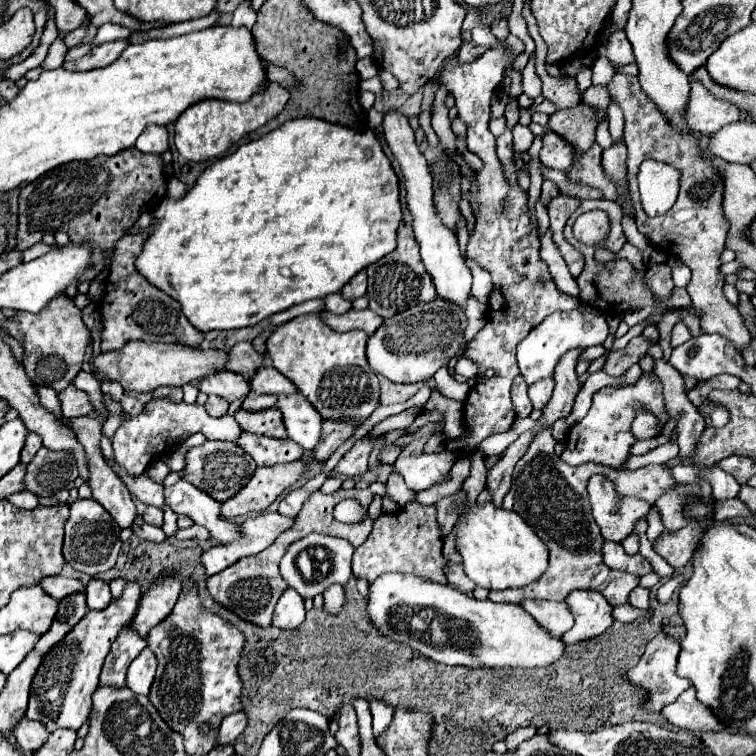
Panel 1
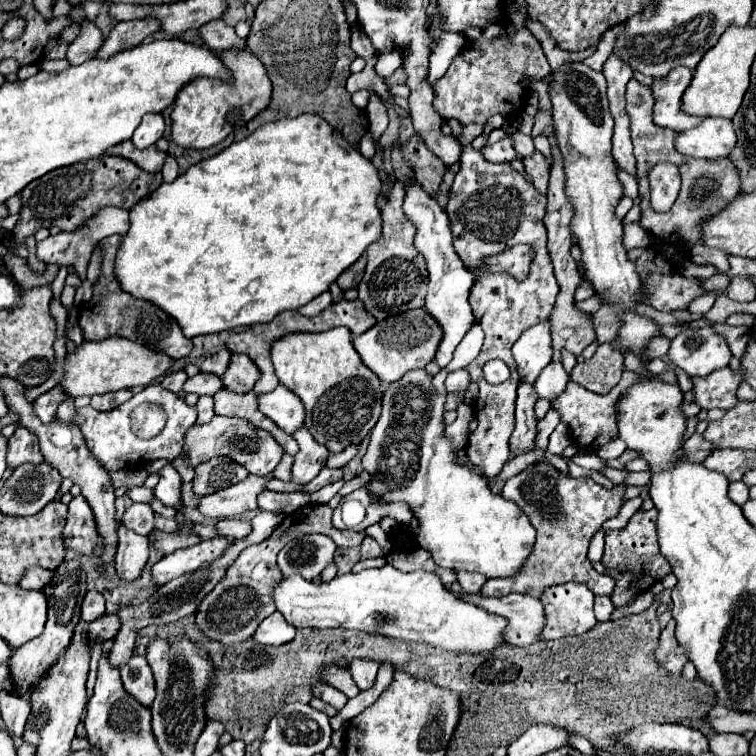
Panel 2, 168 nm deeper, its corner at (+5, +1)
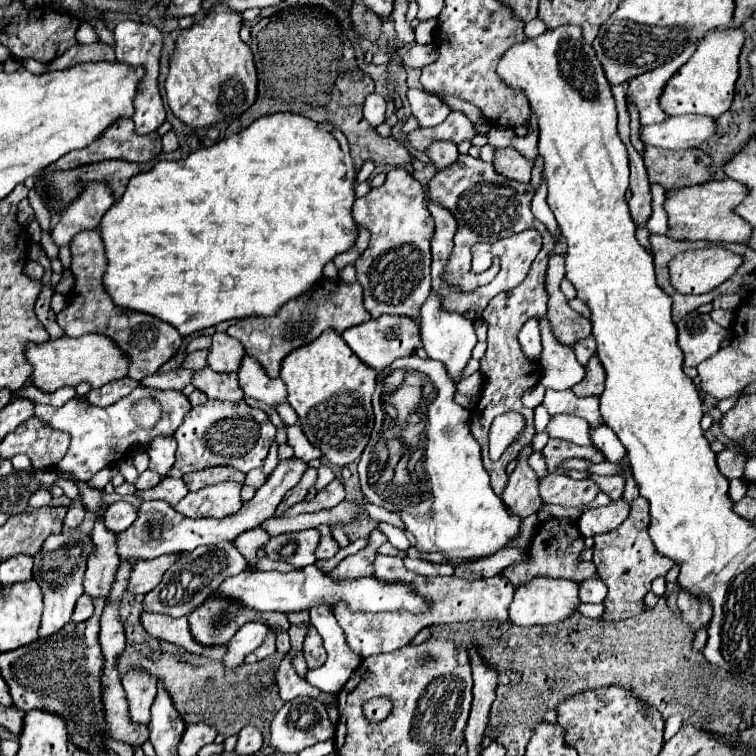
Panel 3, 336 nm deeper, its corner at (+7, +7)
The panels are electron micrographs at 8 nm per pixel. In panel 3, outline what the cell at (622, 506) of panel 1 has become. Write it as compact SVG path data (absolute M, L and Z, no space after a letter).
M624 497L610 503L610 505L606 505L606 507L588 509L578 519L580 533L584 537L594 537L598 533L612 531L612 529L622 525L622 521L628 517L628 513L630 513L630 505L628 505L628 501Z

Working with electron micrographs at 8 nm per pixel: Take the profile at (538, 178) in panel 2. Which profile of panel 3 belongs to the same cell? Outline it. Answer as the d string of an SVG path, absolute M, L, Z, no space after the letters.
M506 147L506 149L498 149L496 151L494 165L496 165L498 173L504 173L506 177L512 177L514 180L529 183L534 161L526 159L524 155L520 155L514 147Z

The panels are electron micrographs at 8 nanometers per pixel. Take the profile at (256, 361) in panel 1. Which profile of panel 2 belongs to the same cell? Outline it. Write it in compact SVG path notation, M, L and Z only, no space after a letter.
M228 349L218 351L216 355L212 355L212 357L208 357L208 359L204 359L204 361L200 363L200 371L204 371L204 373L214 373L214 375L222 375L222 373L226 371L226 367L228 367L230 355L232 355L232 353L230 353Z

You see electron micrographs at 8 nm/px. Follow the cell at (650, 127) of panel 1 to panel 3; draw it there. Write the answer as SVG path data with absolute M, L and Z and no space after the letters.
M644 145L644 165L648 169L650 183L658 183L666 189L680 189L688 185L702 185L712 179L712 159L702 149L668 151L652 145Z

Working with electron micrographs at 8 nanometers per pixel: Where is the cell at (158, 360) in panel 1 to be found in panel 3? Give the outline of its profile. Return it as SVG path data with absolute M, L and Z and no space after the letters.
M98 333L82 335L76 339L64 335L56 341L48 341L42 345L32 343L26 349L26 357L34 367L30 381L46 393L52 393L66 385L76 387L80 383L88 383L92 389L98 389L110 381L126 377L128 365L130 365L130 359L124 355L120 345L116 345L114 339L98 335Z

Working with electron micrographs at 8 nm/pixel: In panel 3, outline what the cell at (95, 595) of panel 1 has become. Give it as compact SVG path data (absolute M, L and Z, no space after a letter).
M84 593L84 595L78 599L78 603L76 603L76 609L74 609L72 619L74 619L76 623L80 623L80 621L86 621L88 617L92 617L92 613L94 613L92 597L88 597L88 595Z

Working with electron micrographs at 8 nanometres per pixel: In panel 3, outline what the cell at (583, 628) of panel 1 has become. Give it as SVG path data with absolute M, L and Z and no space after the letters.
M536 577L528 581L528 585L516 589L514 601L510 605L510 621L520 627L534 627L534 625L556 625L566 621L570 615L578 611L580 597L578 597L578 583L568 579L544 579Z

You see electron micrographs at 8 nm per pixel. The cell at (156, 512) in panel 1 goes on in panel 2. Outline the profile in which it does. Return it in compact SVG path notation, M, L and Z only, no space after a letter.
M132 503L122 515L122 525L132 529L138 535L150 535L154 529L154 513L152 513L150 505Z

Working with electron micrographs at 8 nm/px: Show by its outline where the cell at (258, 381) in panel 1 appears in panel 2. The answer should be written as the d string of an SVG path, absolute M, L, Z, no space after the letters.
M234 353L230 357L228 369L222 375L222 383L236 393L246 393L254 387L256 381L258 381L258 367L246 355Z

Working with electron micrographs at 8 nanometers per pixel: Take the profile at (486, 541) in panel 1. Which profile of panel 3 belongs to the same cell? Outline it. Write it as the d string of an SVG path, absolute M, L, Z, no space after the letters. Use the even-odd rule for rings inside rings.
M412 355L406 359L396 359L392 365L388 365L388 369L382 369L378 373L376 391L372 397L376 423L374 423L372 439L358 461L358 475L360 475L362 493L366 495L366 499L370 503L384 507L388 511L400 513L406 529L416 537L414 547L420 553L442 553L448 559L452 559L452 557L454 559L456 557L460 557L460 559L484 559L484 557L498 553L500 549L504 549L506 545L510 545L512 541L516 541L520 537L522 517L516 517L512 513L512 509L492 491L488 473L486 473L482 459L480 459L480 445L476 443L476 439L470 433L470 411L454 403L454 393L456 393L456 385L448 377L448 373L446 373L444 365L440 365L440 361L420 359L420 357ZM398 379L400 379L400 385L408 383L408 379L416 379L416 385L422 389L422 393L432 393L432 397L428 401L424 401L424 405L422 405L422 411L428 417L428 425L424 429L426 443L424 443L424 449L416 449L416 455L414 455L414 451L406 449L400 463L394 467L394 471L384 471L386 463L376 461L376 435L384 433L386 411L376 413L376 393L398 391L400 389Z

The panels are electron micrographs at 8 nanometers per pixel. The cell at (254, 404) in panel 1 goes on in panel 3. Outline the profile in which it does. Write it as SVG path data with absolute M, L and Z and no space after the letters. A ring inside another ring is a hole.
M320 279L308 293L300 295L298 299L288 301L282 307L282 311L276 313L274 317L246 317L246 319L240 319L234 325L230 325L226 333L244 345L248 357L260 361L260 365L264 367L268 377L276 379L280 373L282 359L292 349L314 341L324 329L332 327L338 333L344 333L348 327L366 323L368 319L370 319L370 313L364 309L362 287L358 283L346 285L342 281ZM258 351L264 351L264 353L258 353Z

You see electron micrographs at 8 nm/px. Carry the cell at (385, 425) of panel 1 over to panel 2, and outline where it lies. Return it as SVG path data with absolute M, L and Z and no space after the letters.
M352 447L352 449L348 449L348 451L344 451L344 453L338 453L338 455L330 455L328 457L328 463L326 463L326 467L330 467L330 469L334 469L334 467L344 467L354 455L356 455L356 451L358 451L358 447Z

